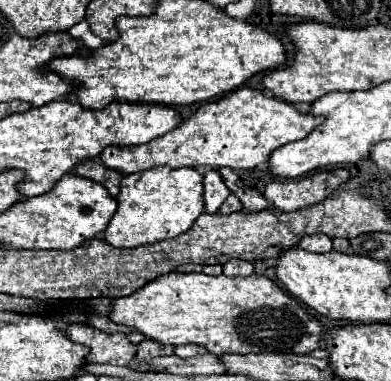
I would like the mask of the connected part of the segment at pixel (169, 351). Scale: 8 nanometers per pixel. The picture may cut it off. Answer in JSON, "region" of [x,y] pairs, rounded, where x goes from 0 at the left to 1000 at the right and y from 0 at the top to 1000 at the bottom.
{"region":[[[361,895],[350,906],[350,927],[345,937],[361,942],[361,948],[376,948],[376,942],[391,942],[391,937],[407,937],[407,932],[442,932],[442,906],[412,906],[402,895]]]}

